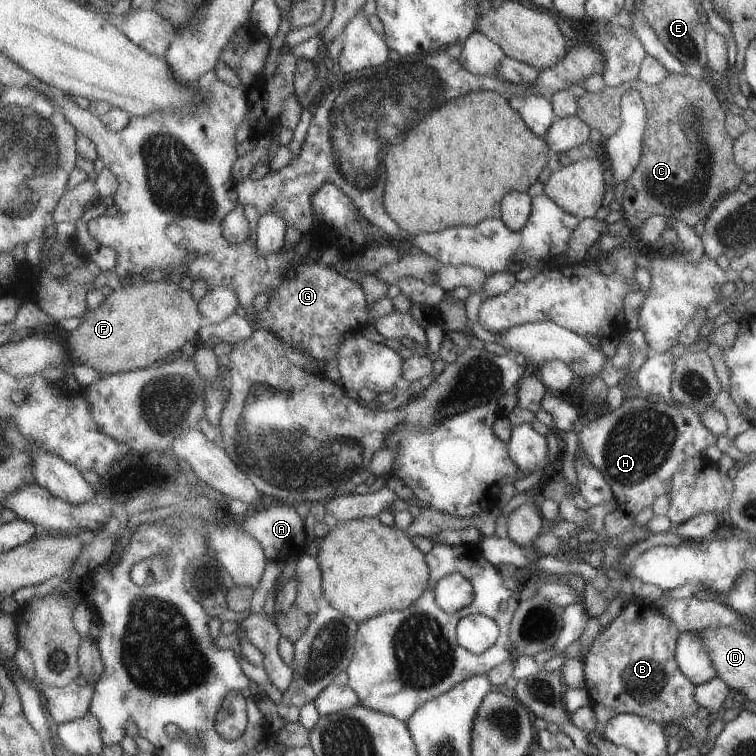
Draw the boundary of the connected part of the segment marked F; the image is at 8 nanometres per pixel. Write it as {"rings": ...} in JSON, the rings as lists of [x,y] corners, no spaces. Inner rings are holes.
{"rings":[[[136,279],[130,285],[114,290],[99,308],[88,309],[82,319],[81,326],[70,333],[68,340],[71,360],[97,368],[103,377],[155,364],[155,360],[180,351],[187,342],[195,341],[202,327],[200,306],[193,294],[183,290],[178,282],[164,282],[163,279],[158,282]]]}

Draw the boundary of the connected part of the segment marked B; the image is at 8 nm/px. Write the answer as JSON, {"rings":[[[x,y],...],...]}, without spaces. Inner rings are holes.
{"rings":[[[635,599],[631,602],[625,601],[619,615],[609,622],[609,626],[600,629],[596,634],[591,645],[585,650],[587,656],[582,662],[583,684],[589,699],[588,705],[595,716],[594,731],[601,738],[601,727],[617,714],[636,714],[659,724],[669,724],[675,718],[687,718],[695,714],[698,704],[693,700],[694,684],[679,672],[673,658],[679,634],[677,626],[673,626],[671,620],[659,614],[647,600],[637,602]]]}

